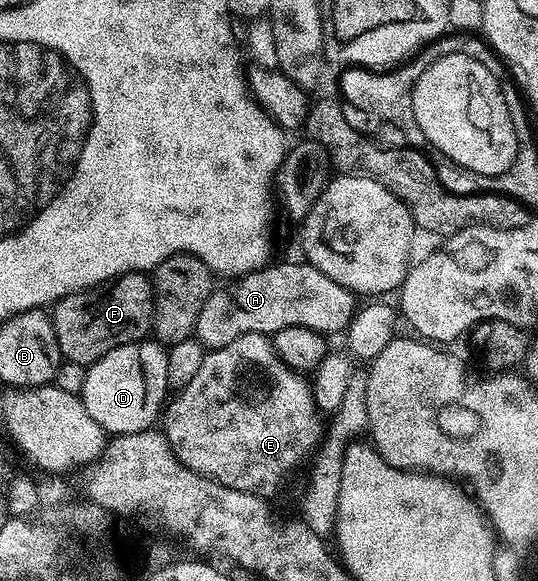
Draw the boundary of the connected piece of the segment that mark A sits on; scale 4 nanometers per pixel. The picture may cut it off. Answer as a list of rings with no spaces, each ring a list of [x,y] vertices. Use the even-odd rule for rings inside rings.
[[[307,260],[299,261],[273,261],[263,270],[242,274],[229,281],[221,290],[220,287],[213,289],[206,304],[202,304],[195,337],[208,350],[217,350],[243,334],[271,336],[291,326],[325,336],[344,332],[358,309],[357,295],[330,280],[330,276],[314,268]]]

